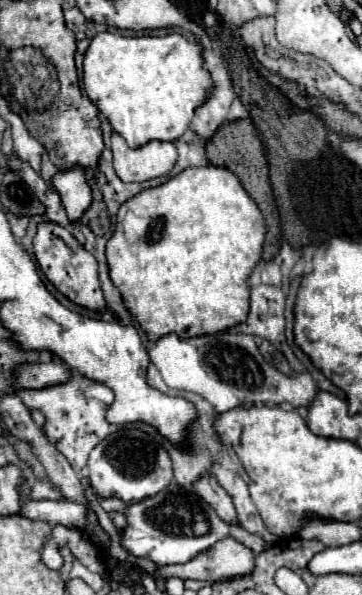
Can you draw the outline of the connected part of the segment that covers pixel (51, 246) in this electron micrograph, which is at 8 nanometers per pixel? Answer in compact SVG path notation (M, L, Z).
M41 223L33 239L33 249L41 271L61 295L65 295L69 301L89 311L99 311L99 313L105 311L105 299L97 275L97 259L89 251L85 251L67 229L55 223Z

